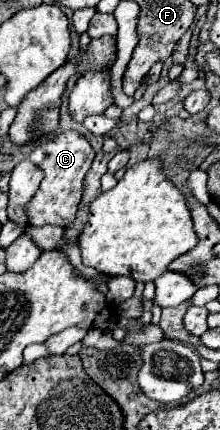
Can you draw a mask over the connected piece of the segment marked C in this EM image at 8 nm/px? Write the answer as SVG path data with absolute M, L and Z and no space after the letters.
M66 130L66 132L56 134L50 142L34 146L32 152L28 154L28 160L32 160L44 172L42 184L26 208L26 216L28 216L30 226L56 224L56 226L68 228L76 218L78 204L84 194L84 178L86 178L86 174L92 166L92 160L94 160L92 146L78 132Z

